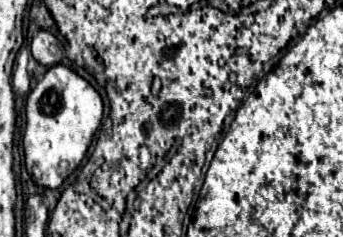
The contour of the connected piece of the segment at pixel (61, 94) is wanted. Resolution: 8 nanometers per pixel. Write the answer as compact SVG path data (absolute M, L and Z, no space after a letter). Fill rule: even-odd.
M62 63L52 65L46 71L44 79L30 91L30 95L26 99L26 133L22 139L26 169L38 185L56 189L80 165L80 161L84 159L84 155L88 151L88 145L92 143L94 133L98 131L98 127L102 123L102 113L104 113L102 97L84 77L80 77L76 71L72 71L70 67L66 67Z

